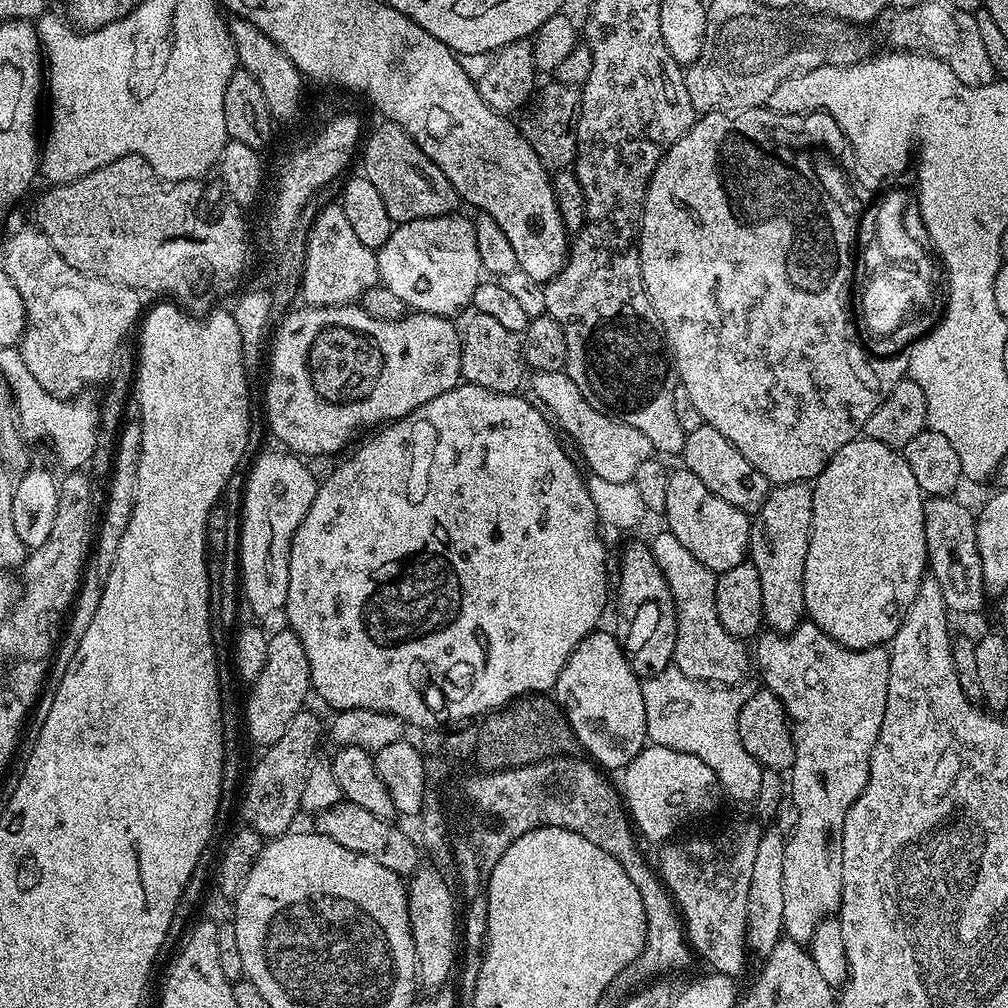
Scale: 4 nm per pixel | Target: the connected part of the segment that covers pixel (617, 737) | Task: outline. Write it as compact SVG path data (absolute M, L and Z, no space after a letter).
M597 630L578 642L570 658L566 658L566 666L562 666L558 674L554 699L564 709L580 745L601 769L623 770L649 743L646 730L646 702L642 702L641 677L636 676L630 662L626 662L620 642L611 631Z

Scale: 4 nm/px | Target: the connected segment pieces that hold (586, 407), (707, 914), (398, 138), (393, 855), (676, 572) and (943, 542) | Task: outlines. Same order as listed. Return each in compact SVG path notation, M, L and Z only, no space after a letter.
M533 371L530 376L530 384L531 380L533 392L531 395L547 409L554 420L556 418L555 423L561 429L564 427L568 431L569 436L580 450L581 456L588 463L587 471L591 475L598 475L599 478L606 478L611 482L635 481L638 466L642 466L642 462L653 459L654 449L650 438L646 438L646 434L642 434L642 430L634 430L634 426L630 426L620 417L609 416L608 413L590 406L590 402L586 402L586 398L582 398L582 390L578 390L578 386L574 386L567 371Z
M749 818L736 820L713 836L677 839L661 847L665 848L660 852L658 871L680 909L687 943L716 974L736 978L744 968L750 878L754 878L754 858L757 857L761 833L761 825Z
M384 120L369 136L367 133L362 144L362 154L363 150L362 175L378 190L382 203L386 206L386 214L390 214L393 225L414 222L422 218L450 216L457 211L456 204L461 203L461 198L454 190L450 178L446 178L446 174L442 174L442 170L438 170L438 166L434 166L434 162L430 162L430 158L426 158L426 154L422 154L422 150L414 142L414 138L410 138L410 134L406 134L406 130L402 130L402 126L398 126L393 120Z
M341 801L327 812L315 813L314 820L316 820L315 831L334 838L340 846L344 846L348 850L374 857L382 866L394 870L401 876L411 875L420 864L415 844L402 829L395 825L396 823L380 819L356 803Z
M661 530L653 540L650 547L654 554L654 562L658 562L658 570L666 578L670 586L670 594L676 603L676 641L672 664L682 674L695 680L706 680L709 684L721 686L736 686L740 679L750 668L750 652L744 649L745 641L738 636L731 636L718 622L716 609L716 578L717 573L711 572L674 534Z
M929 496L924 502L924 529L928 551L927 571L931 579L938 582L949 613L978 611L984 604L986 589L973 509L963 508L952 496Z

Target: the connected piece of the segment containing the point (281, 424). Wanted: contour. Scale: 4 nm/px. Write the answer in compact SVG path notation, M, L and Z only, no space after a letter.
M356 302L347 304L326 304L323 306L303 306L288 312L279 320L274 328L274 335L270 340L270 355L266 360L266 376L268 381L264 384L264 408L268 411L268 428L281 440L287 451L301 457L328 455L344 447L348 439L359 428L371 429L373 426L383 425L385 422L400 420L406 414L410 414L418 406L438 398L438 394L446 394L446 390L456 387L461 383L460 374L460 330L449 317L438 314L409 311L397 320L383 320L380 317L371 316L368 309Z

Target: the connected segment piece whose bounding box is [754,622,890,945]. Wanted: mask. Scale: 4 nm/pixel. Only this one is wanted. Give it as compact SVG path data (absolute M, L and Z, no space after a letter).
M801 622L794 630L786 633L771 630L765 631L756 642L756 652L754 648L755 667L756 664L760 667L760 676L764 679L761 680L763 687L769 688L782 702L785 710L787 710L788 719L791 721L792 741L794 742L794 762L790 769L790 798L794 802L794 806L798 806L798 826L794 826L794 830L787 837L785 857L782 865L783 935L789 940L807 945L812 939L816 925L840 911L840 899L842 898L842 826L846 822L848 808L854 806L854 802L862 794L862 790L868 781L870 754L874 750L874 742L878 742L878 730L882 730L882 718L886 714L886 690L888 689L890 658L888 657L888 648L884 646L863 648L862 650L854 650L842 646L838 642L834 642L834 638L827 636L818 625L811 622Z

